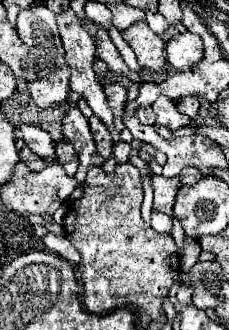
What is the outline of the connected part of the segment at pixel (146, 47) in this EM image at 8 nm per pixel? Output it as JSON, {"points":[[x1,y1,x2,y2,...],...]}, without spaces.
{"points":[[136,22,130,28,122,32,122,38,128,42,128,46,134,50,138,64,144,70,160,72,166,66,166,56,164,56,164,40,156,36,146,22]]}

